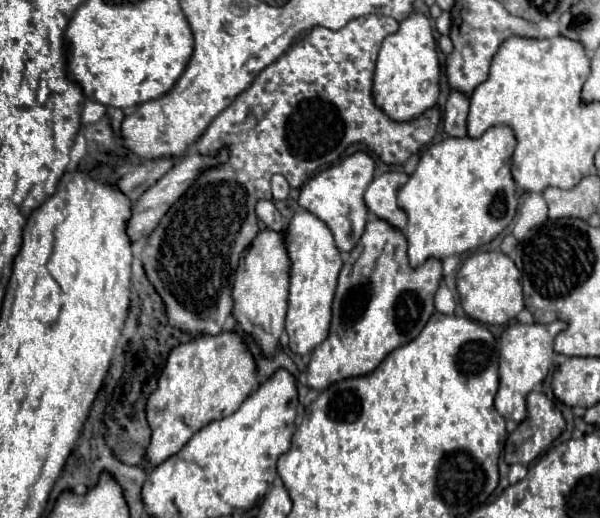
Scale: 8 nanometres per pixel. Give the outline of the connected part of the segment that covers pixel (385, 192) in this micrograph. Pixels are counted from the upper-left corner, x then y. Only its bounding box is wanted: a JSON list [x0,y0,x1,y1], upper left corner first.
[365,172,409,232]

